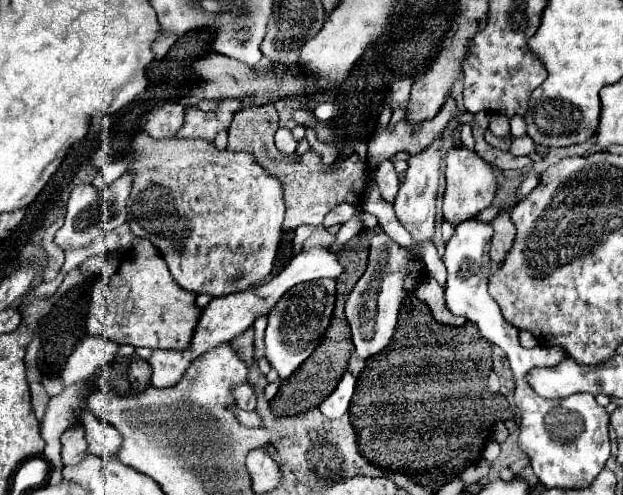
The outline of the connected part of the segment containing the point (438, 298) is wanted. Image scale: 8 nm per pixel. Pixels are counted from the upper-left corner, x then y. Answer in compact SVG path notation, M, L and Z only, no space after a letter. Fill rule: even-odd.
M427 276L427 278L417 286L415 296L429 306L429 310L431 310L431 314L433 314L433 318L435 318L437 322L449 324L449 326L461 326L461 324L465 324L467 318L463 318L463 316L453 316L453 314L447 310L445 298L443 298L443 286L441 286L435 278Z

